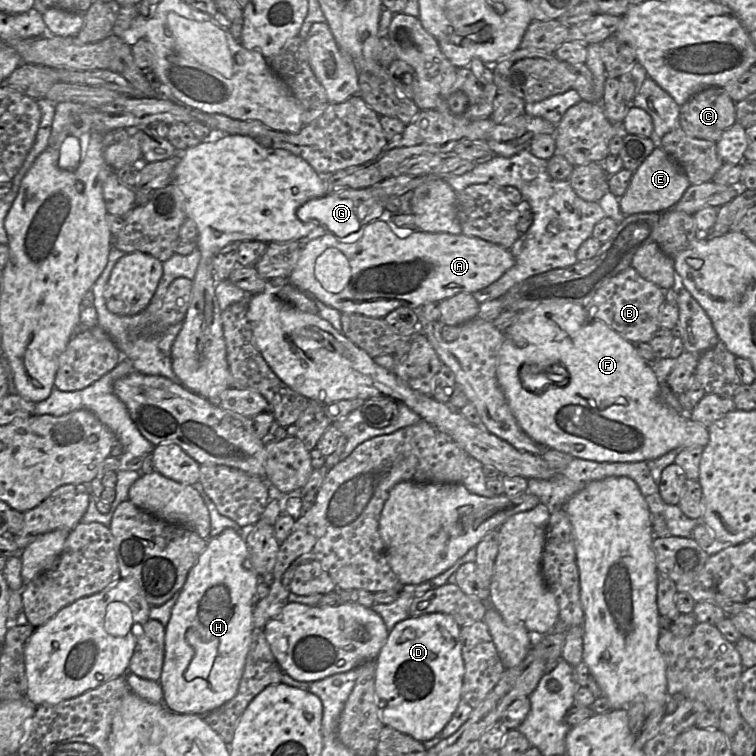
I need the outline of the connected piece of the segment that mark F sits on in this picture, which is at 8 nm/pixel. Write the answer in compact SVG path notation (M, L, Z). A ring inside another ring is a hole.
M572 303L565 304L543 304L534 309L519 313L518 318L505 332L503 343L498 354L496 376L499 386L504 393L510 410L512 411L521 429L534 441L545 445L548 449L555 449L570 454L573 457L596 461L596 462L638 462L656 459L673 449L683 449L692 445L706 446L709 441L709 432L706 426L689 419L688 414L679 414L674 409L662 402L660 398L659 382L648 365L636 352L634 345L621 337L612 328L600 320L589 317L585 309ZM554 364L561 364L562 371L552 369ZM525 366L533 373L547 373L548 379L554 382L568 379L565 386L551 385L542 393L533 393L523 387L521 379L521 368Z

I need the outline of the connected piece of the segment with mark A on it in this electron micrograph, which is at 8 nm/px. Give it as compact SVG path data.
M385 209L379 219L348 236L340 238L326 232L316 239L305 241L287 282L341 313L384 318L400 307L418 310L425 304L441 302L458 293L474 294L497 281L515 263L510 250L497 244L463 233L454 235L400 230L390 222L392 216Z

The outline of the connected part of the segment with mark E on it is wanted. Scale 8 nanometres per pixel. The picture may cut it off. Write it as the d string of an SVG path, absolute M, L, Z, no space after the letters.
M658 146L633 172L626 192L619 198L620 211L625 216L665 212L677 204L690 185L690 181L681 167Z

